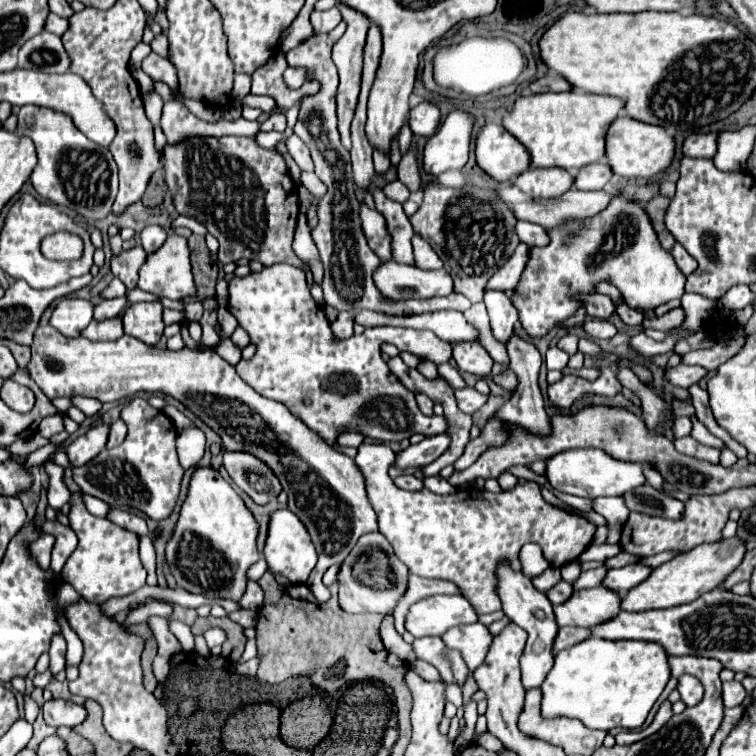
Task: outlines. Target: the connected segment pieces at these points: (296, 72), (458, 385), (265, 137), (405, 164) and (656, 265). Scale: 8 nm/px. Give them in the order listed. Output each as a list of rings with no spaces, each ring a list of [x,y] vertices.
[[[286,68],[284,70],[284,84],[292,90],[298,90],[306,82],[304,68]]]
[[[450,363],[440,364],[438,366],[438,373],[447,380],[454,389],[461,389],[467,386],[457,368]]]
[[[287,127],[283,133],[262,132],[262,130],[260,130],[260,132],[256,132],[256,134],[254,134],[254,140],[258,140],[258,144],[260,144],[260,146],[264,146],[264,148],[268,148],[268,150],[278,152],[278,150],[276,150],[276,146],[278,146],[280,142],[285,141],[293,133],[293,129],[289,127]]]
[[[412,140],[410,150],[402,156],[398,164],[398,180],[410,188],[410,192],[418,192],[422,186],[420,180],[420,166],[418,166],[418,150],[416,150],[416,140]]]
[[[616,196],[608,204],[608,208],[602,210],[600,214],[586,218],[582,222],[566,222],[564,226],[548,230],[548,234],[550,234],[548,246],[530,250],[530,260],[528,260],[522,280],[516,288],[518,296],[512,298],[514,306],[520,312],[522,328],[530,336],[544,336],[550,328],[558,326],[564,318],[572,316],[576,312],[576,308],[580,306],[580,304],[576,304],[576,300],[572,300],[572,296],[592,292],[594,284],[600,280],[612,282],[624,296],[624,302],[630,308],[640,310],[640,312],[654,310],[656,306],[666,304],[674,298],[682,298],[682,294],[684,294],[686,276],[676,266],[672,254],[660,246],[658,236],[650,224],[650,218],[644,212],[642,204],[638,204],[638,202],[630,202],[622,196]]]

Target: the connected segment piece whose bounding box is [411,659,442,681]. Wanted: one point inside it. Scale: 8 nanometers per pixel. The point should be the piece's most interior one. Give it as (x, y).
(424, 669)

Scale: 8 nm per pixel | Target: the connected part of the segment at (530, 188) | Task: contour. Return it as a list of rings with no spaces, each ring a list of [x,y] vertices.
[[[528,168],[514,184],[530,198],[556,198],[562,196],[574,184],[574,176],[564,168]]]

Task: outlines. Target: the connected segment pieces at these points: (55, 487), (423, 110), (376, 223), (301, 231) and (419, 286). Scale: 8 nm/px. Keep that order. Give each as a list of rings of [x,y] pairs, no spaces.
[[[44,462],[44,468],[50,476],[50,488],[48,488],[48,504],[56,510],[60,510],[68,500],[70,500],[70,492],[66,488],[66,484],[62,482],[62,474],[64,468],[60,468],[54,462]]]
[[[424,100],[410,110],[408,122],[416,136],[432,136],[440,124],[440,110],[436,104]]]
[[[360,202],[360,220],[364,228],[364,236],[368,240],[368,246],[380,256],[380,260],[390,260],[390,234],[386,230],[384,216],[378,210],[368,208],[364,202]]]
[[[300,216],[298,220],[298,226],[296,226],[296,234],[294,234],[294,242],[292,242],[292,250],[296,252],[296,256],[300,260],[306,260],[306,264],[310,266],[312,270],[312,276],[314,280],[320,284],[322,282],[322,264],[320,264],[320,256],[318,256],[318,248],[312,240],[312,234],[310,234],[310,226],[306,224],[306,218]]]
[[[394,260],[378,266],[374,272],[374,282],[378,290],[392,300],[448,296],[454,292],[452,276],[446,270],[426,272]]]

